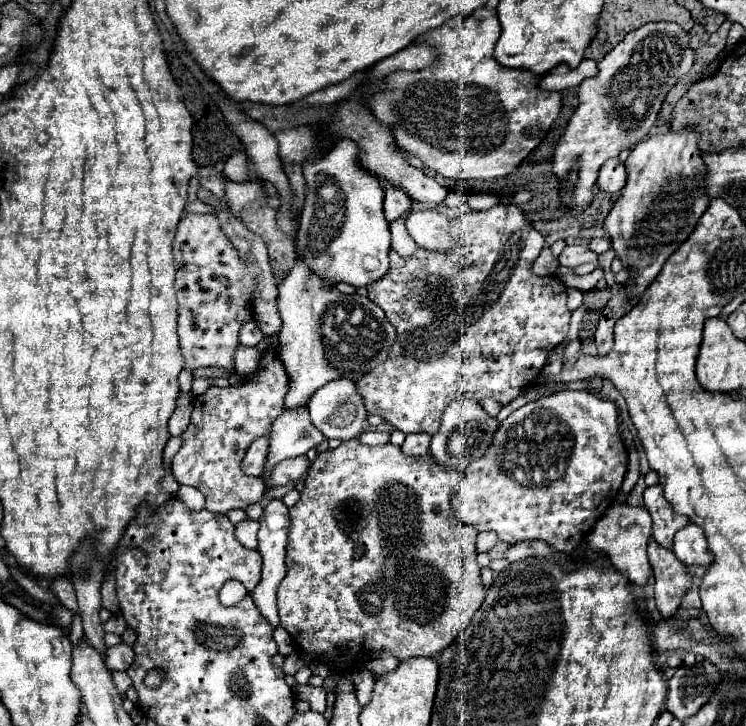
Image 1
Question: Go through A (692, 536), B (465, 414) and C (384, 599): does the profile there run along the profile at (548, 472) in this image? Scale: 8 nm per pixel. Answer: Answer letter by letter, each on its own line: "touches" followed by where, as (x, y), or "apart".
A: apart
B: touches (487, 448)
C: touches (454, 509)

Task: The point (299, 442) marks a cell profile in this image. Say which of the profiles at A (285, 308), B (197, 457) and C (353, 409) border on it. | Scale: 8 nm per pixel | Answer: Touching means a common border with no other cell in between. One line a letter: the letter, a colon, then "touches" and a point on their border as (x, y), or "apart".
A: touches (295, 410)
B: touches (273, 422)
C: touches (314, 426)

